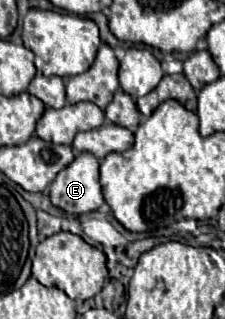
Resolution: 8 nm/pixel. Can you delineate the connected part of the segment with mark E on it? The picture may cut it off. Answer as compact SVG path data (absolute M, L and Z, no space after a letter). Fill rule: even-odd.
M84 152L74 162L58 172L50 184L50 200L54 206L68 214L88 214L104 204L104 196L98 182L100 162L92 154Z

